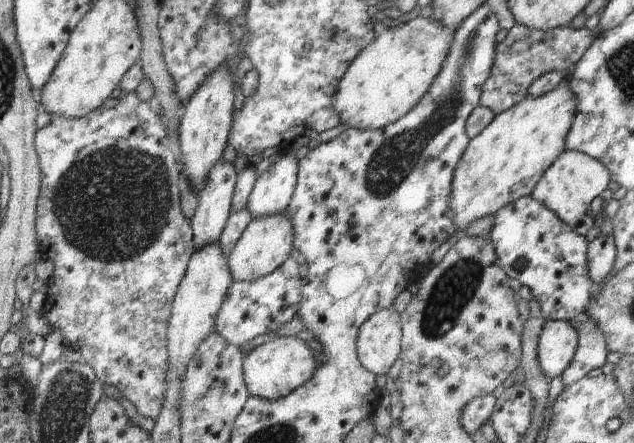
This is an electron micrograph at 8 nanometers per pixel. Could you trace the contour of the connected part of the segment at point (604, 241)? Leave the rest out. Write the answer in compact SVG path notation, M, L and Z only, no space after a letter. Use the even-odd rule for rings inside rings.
M599 234L589 243L587 251L587 266L590 279L594 285L602 281L611 271L617 256L613 235Z

